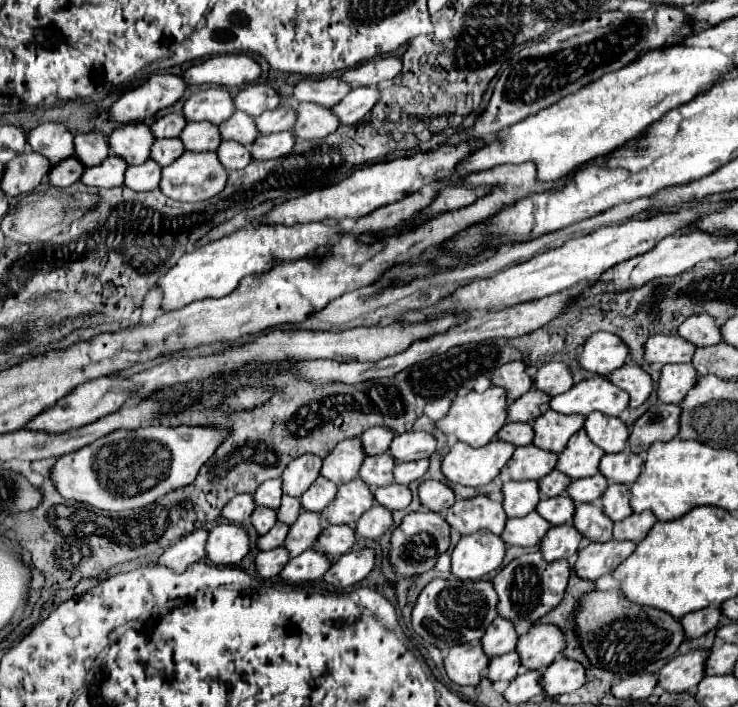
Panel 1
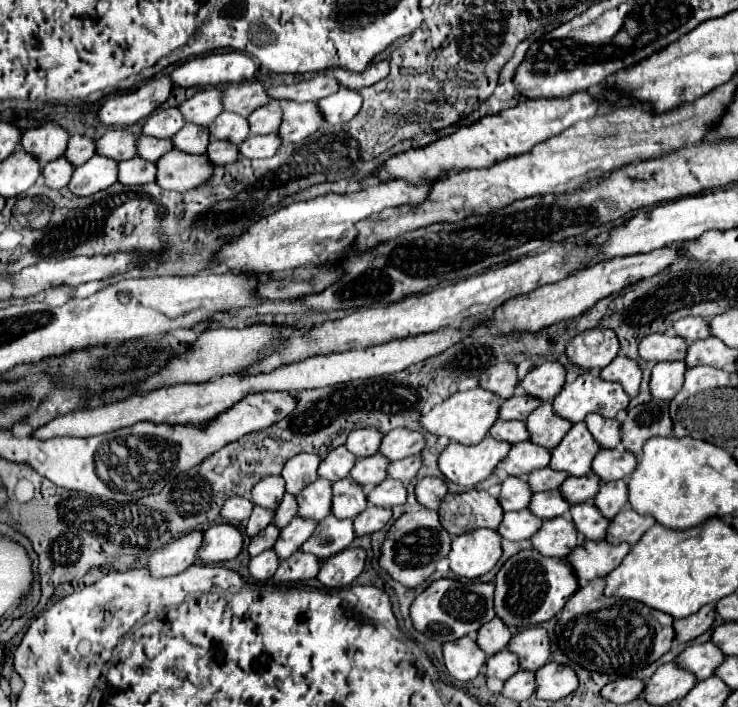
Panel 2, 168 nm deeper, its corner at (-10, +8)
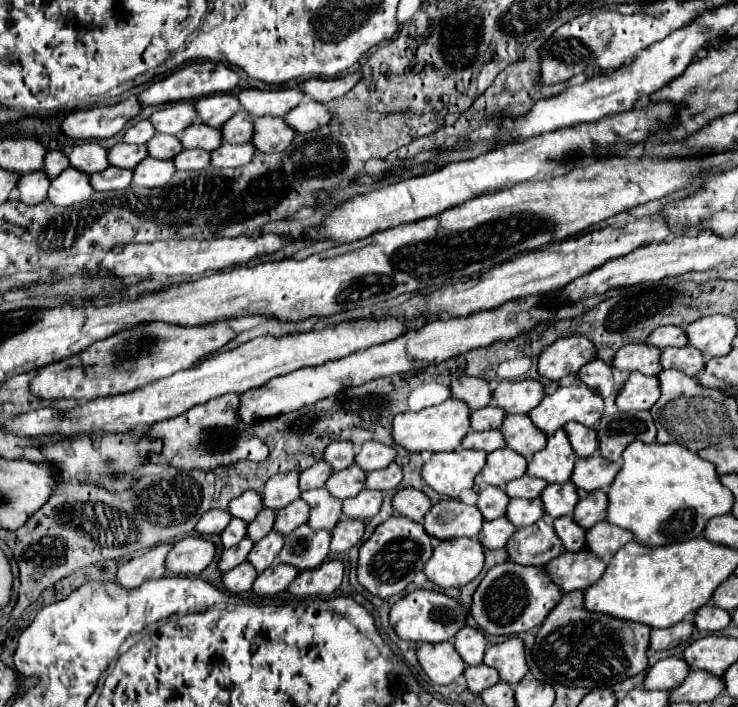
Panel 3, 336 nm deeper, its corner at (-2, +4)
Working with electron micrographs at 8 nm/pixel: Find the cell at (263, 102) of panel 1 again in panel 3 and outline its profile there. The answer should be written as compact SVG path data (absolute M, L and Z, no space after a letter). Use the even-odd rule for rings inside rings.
M232 94L204 96L204 100L196 100L194 106L198 110L198 118L216 128L224 126L238 110L242 110L240 100L236 100L236 96Z

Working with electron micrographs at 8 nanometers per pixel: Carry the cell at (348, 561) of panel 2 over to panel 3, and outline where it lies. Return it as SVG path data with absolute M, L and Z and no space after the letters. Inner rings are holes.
M326 560L314 570L300 572L298 578L290 584L288 592L292 596L330 596L340 588L344 576L342 560Z

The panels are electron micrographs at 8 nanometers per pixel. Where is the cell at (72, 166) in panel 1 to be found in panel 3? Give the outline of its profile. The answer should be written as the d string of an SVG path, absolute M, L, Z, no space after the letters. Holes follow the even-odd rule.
M36 170L36 172L28 172L20 176L16 188L20 192L20 200L32 206L46 200L48 184L50 184L50 176L44 176L44 170Z

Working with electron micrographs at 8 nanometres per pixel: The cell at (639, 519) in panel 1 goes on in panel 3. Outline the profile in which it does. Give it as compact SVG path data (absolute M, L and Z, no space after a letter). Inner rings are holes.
M608 520L594 524L586 532L586 548L590 548L590 552L594 552L604 562L610 562L610 558L630 540L634 540L632 532L626 528L616 528L614 524L608 524Z

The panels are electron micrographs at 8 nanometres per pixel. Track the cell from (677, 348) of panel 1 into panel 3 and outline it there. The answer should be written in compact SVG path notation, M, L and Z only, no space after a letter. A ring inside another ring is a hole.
M628 344L622 346L614 354L614 368L626 372L642 372L642 374L660 374L660 348L652 348L650 344Z

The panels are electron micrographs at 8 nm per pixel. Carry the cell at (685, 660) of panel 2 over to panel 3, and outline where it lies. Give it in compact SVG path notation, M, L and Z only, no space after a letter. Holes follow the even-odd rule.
M664 658L656 662L644 680L644 688L648 690L672 690L684 682L684 678L690 674L688 662L684 658Z

